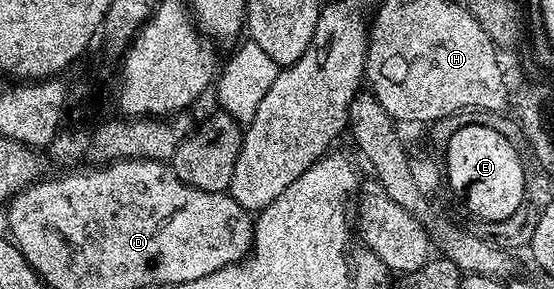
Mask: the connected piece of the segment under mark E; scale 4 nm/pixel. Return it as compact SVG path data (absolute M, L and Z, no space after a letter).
M463 128L451 139L451 160L445 165L449 188L463 196L469 211L480 221L509 219L519 208L523 175L515 152L507 148L507 140L499 140L488 128Z

